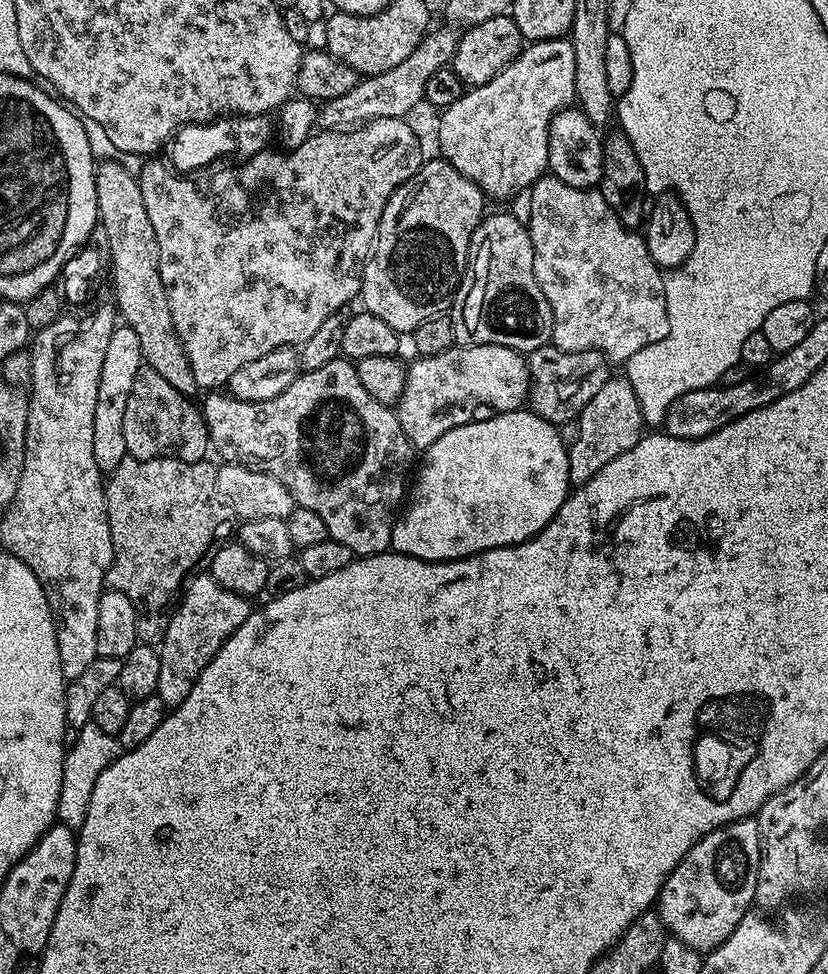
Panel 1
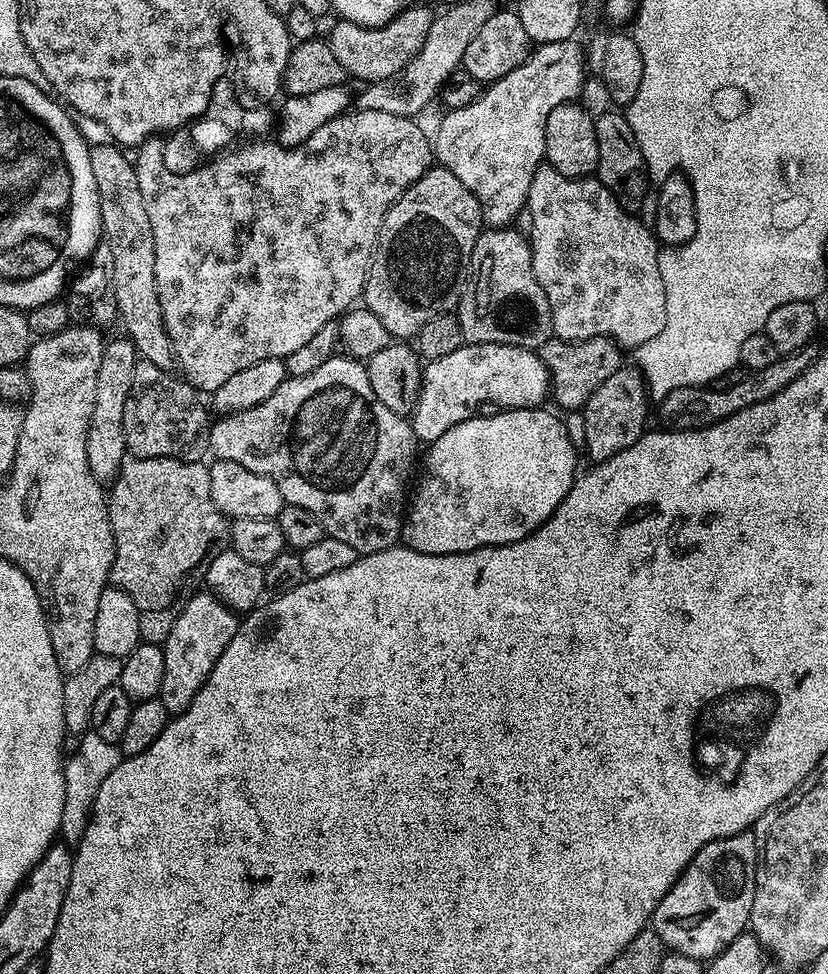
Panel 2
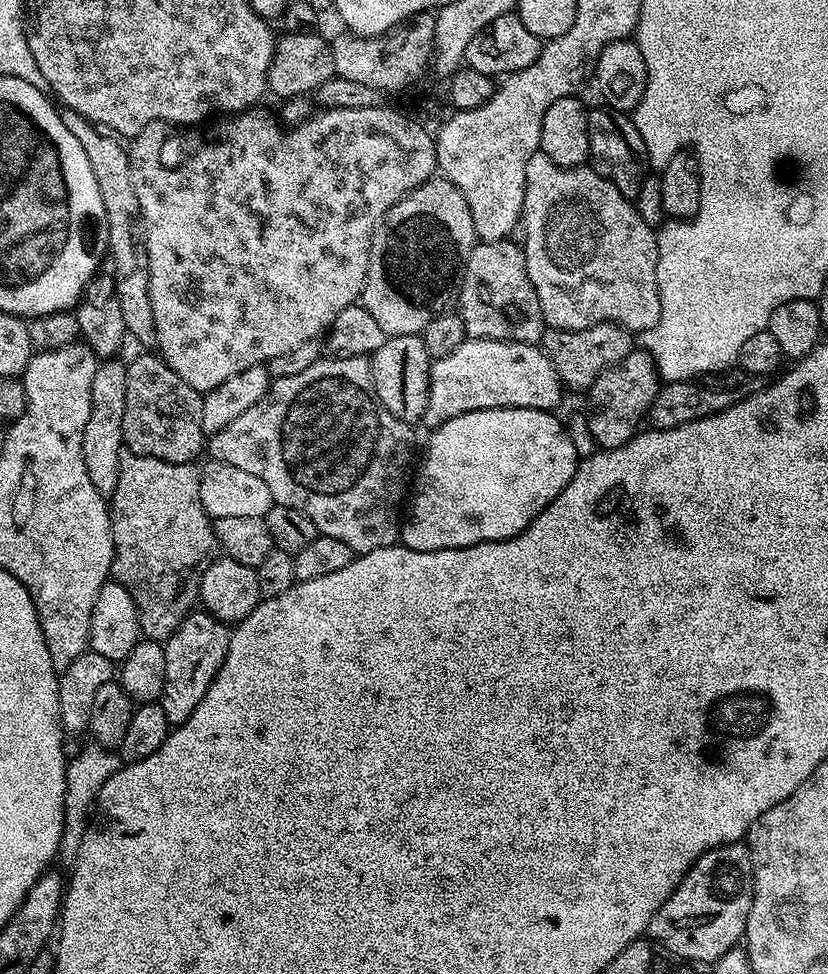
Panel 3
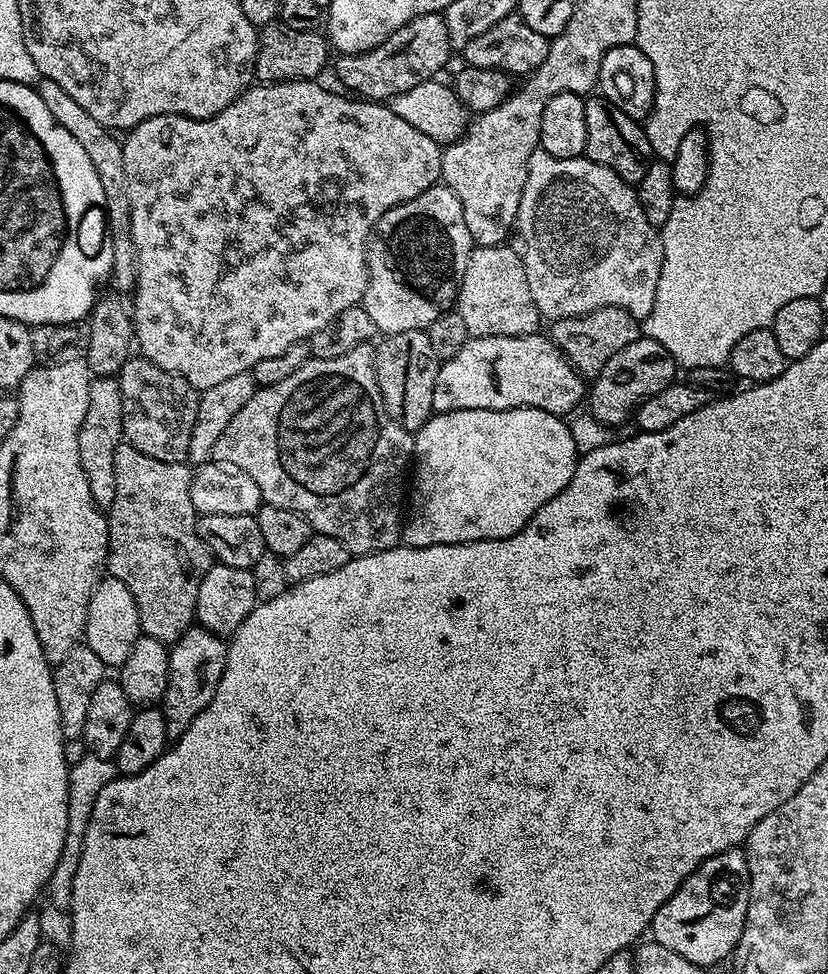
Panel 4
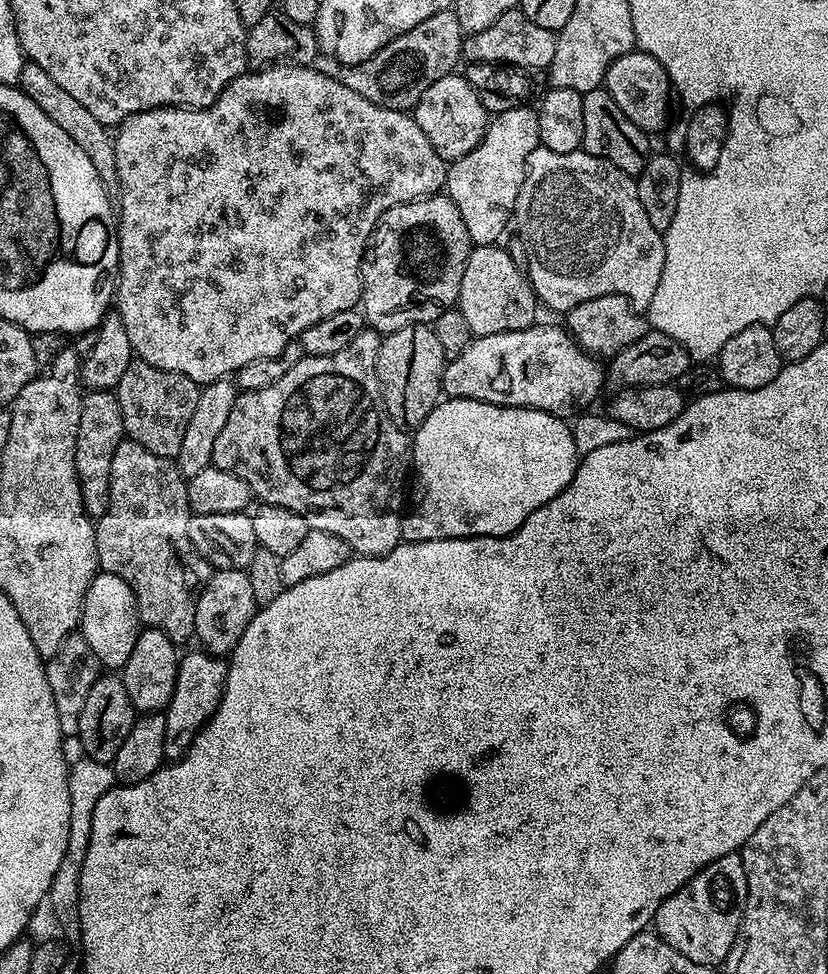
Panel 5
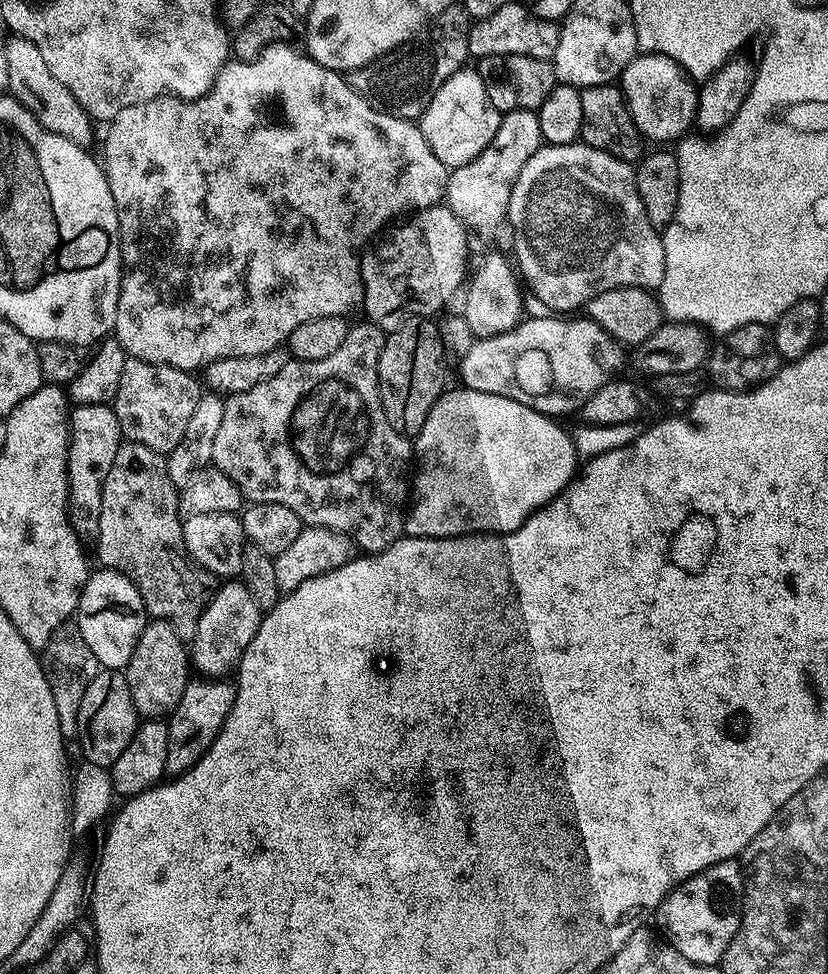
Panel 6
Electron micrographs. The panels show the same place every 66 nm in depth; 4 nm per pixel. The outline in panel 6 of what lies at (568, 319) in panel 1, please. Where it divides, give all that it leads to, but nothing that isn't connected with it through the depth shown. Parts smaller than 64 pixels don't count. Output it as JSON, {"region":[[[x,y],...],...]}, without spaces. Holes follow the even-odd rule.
{"region":[[[577,142],[574,144],[544,144],[537,150],[536,153],[531,156],[526,162],[526,166],[522,166],[522,174],[519,178],[514,182],[514,190],[510,194],[510,206],[508,207],[508,215],[506,217],[507,227],[512,227],[512,240],[516,243],[516,256],[514,255],[515,263],[518,265],[519,275],[522,277],[523,283],[526,285],[527,291],[537,296],[538,299],[541,300],[542,303],[545,304],[545,309],[551,310],[556,314],[572,314],[575,308],[578,310],[583,309],[586,304],[590,302],[595,295],[605,293],[606,290],[614,290],[616,287],[638,287],[647,290],[659,290],[662,286],[662,274],[666,270],[666,258],[664,257],[664,237],[661,235],[659,231],[657,231],[654,226],[650,224],[650,220],[647,218],[647,212],[645,207],[642,204],[642,198],[639,197],[638,194],[638,186],[636,185],[635,180],[636,169],[633,165],[628,164],[624,160],[619,160],[618,158],[614,158],[610,154],[606,154],[602,150],[594,150],[590,145]]]}

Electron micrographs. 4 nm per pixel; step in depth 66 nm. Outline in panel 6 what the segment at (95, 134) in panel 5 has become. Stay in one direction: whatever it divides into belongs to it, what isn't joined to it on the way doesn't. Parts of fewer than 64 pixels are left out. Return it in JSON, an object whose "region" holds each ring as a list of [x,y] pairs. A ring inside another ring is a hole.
{"region":[[[17,35],[11,39],[7,41],[6,50],[7,91],[18,103],[26,106],[26,110],[30,110],[30,114],[34,114],[34,118],[38,118],[46,130],[74,142],[79,148],[91,149],[94,127],[92,117],[78,102],[78,98],[74,98],[74,94],[70,94],[70,90],[66,90],[66,86],[62,86],[54,74],[50,74],[50,66],[46,66],[42,54],[32,42]]]}

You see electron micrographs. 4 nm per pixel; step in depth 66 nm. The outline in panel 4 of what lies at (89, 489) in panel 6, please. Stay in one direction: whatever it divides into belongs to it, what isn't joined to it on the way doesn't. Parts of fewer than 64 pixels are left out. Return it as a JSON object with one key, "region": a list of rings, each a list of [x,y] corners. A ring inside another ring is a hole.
{"region":[[[97,376],[90,382],[90,406],[86,406],[86,418],[82,422],[82,430],[78,430],[78,458],[82,462],[82,470],[86,470],[86,482],[90,482],[90,498],[94,498],[102,510],[111,508],[114,502],[114,450],[118,450],[123,440],[119,379],[116,376]]]}

